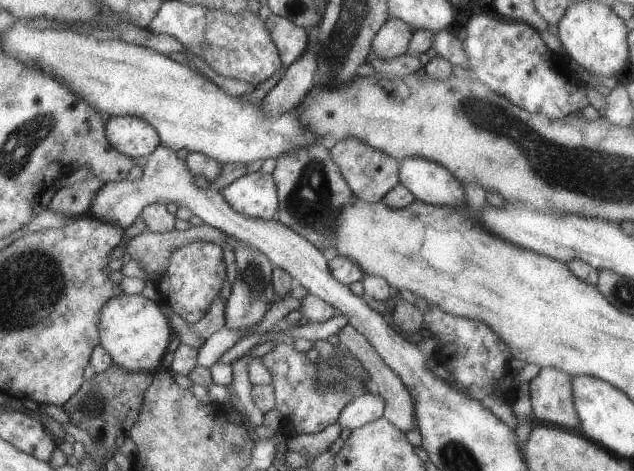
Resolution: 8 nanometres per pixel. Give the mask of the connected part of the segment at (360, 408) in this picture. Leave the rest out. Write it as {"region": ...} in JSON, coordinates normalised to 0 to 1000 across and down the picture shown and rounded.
{"region":[[[588,830],[554,847],[533,885],[538,911],[562,911],[606,883],[607,856],[599,837]]]}

